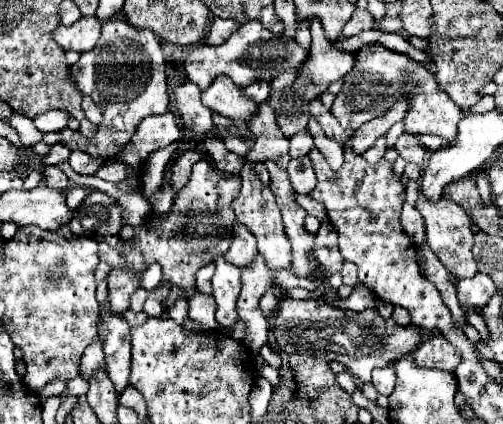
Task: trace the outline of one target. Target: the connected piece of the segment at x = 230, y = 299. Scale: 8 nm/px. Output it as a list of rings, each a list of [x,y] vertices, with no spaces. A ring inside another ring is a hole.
[[[224,258],[216,260],[216,274],[212,278],[212,296],[216,298],[218,310],[216,320],[220,326],[234,326],[238,322],[236,300],[240,294],[240,268],[228,264]]]

